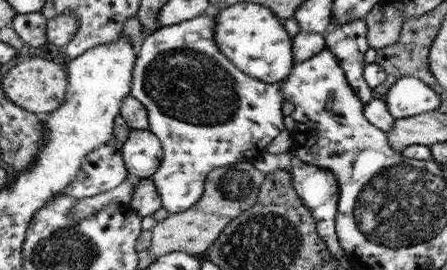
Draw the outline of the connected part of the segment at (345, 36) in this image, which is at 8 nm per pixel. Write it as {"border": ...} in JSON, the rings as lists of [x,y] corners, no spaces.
{"border":[[[363,16],[335,26],[325,35],[326,47],[336,55],[344,69],[348,84],[363,104],[374,97],[373,89],[367,85],[363,75],[366,63],[365,52],[370,48],[366,31],[366,21]]]}

